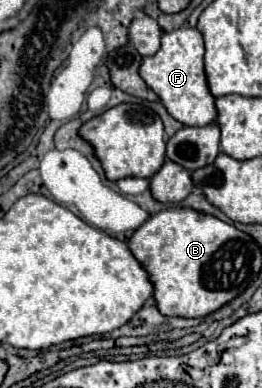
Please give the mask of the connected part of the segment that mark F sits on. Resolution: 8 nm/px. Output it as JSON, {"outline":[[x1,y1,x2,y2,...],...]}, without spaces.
{"outline":[[178,28,162,34,160,50,154,56,144,56,140,76,152,88,168,114,184,126,206,126,216,118,214,96,206,86,204,74,204,40,196,28]]}

